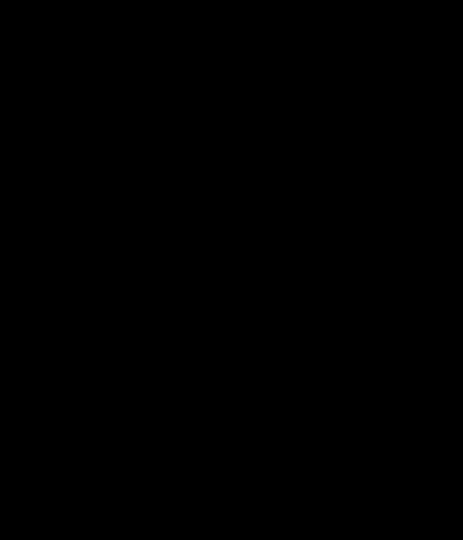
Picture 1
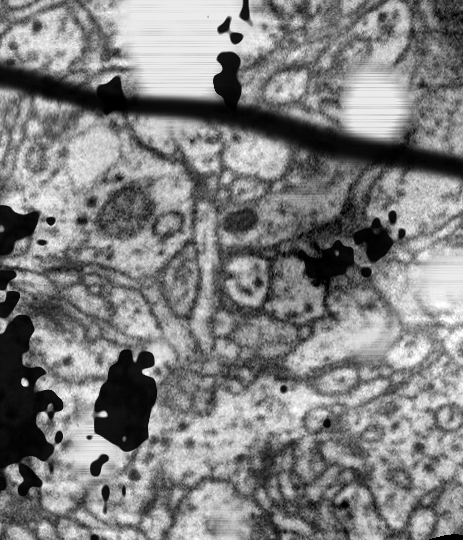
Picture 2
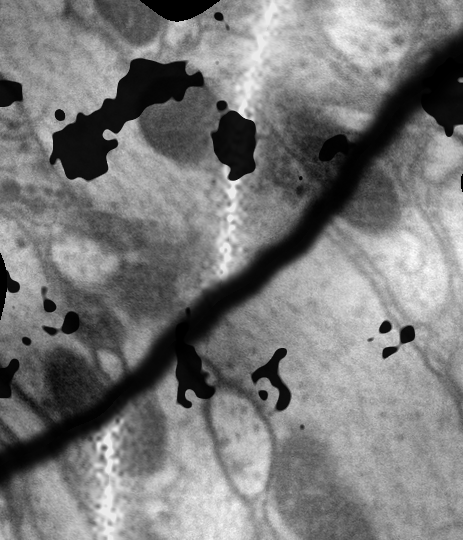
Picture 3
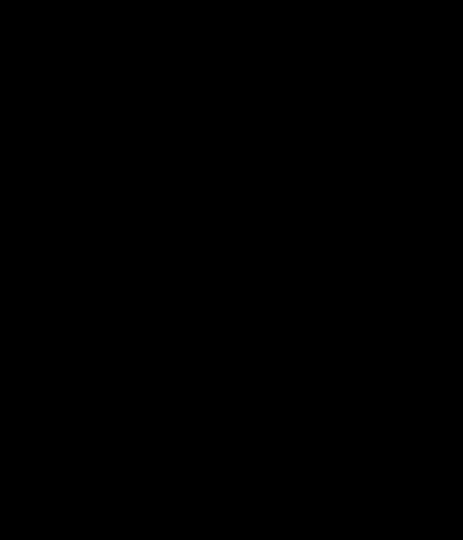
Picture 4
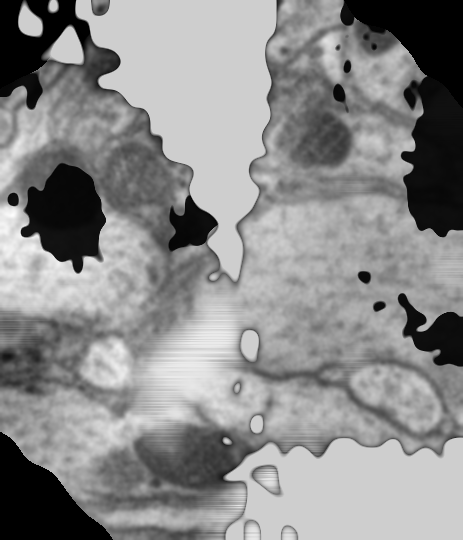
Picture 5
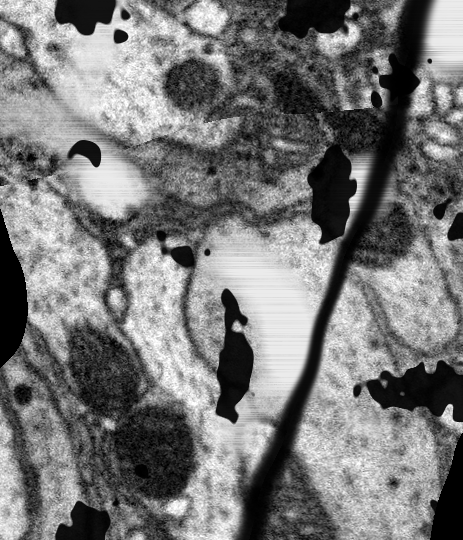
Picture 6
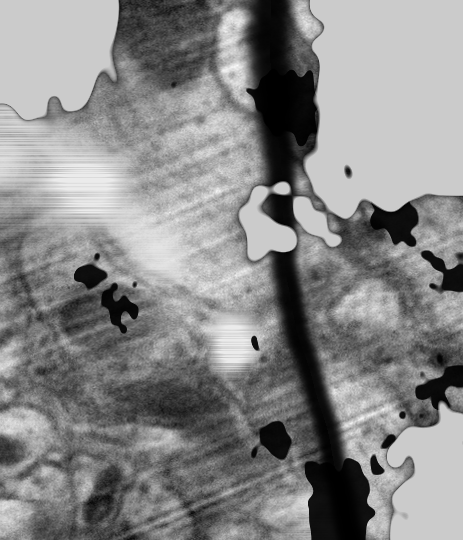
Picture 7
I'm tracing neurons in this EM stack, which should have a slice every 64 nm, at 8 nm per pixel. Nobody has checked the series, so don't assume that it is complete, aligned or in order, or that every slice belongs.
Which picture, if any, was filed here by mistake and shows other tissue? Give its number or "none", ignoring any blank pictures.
2

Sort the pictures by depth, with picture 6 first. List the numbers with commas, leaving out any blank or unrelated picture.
6, 7, 3, 5

